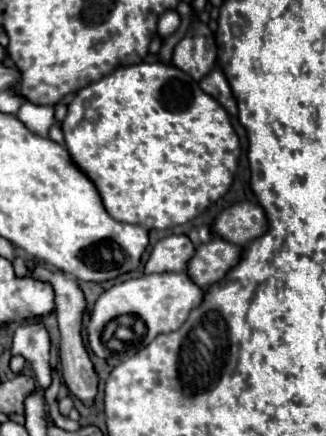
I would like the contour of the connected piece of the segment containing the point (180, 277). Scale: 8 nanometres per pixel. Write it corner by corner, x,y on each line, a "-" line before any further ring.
184,272
148,274
148,276
140,276
140,278
132,278
132,280
114,284
112,288
108,288
106,292
102,292
98,296
98,300
90,312
90,320
88,320
88,328
86,328
90,350
100,358
110,358
110,350
102,342
102,332
104,332
106,324
110,320
114,320
116,316
122,316
122,314
140,316
146,324
146,338
148,338
148,342
152,342
162,332
178,330
186,322
190,310
200,304
200,298
202,298
202,290

